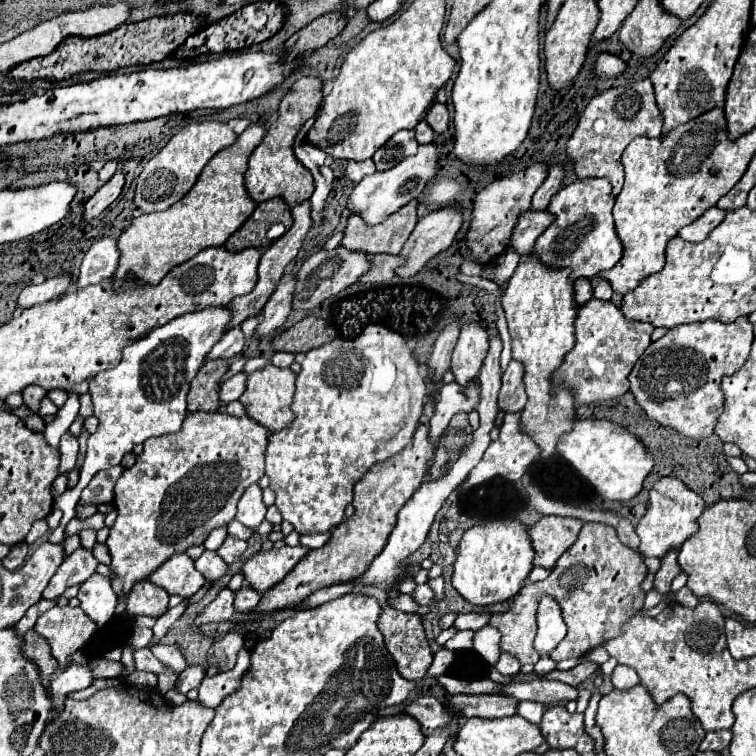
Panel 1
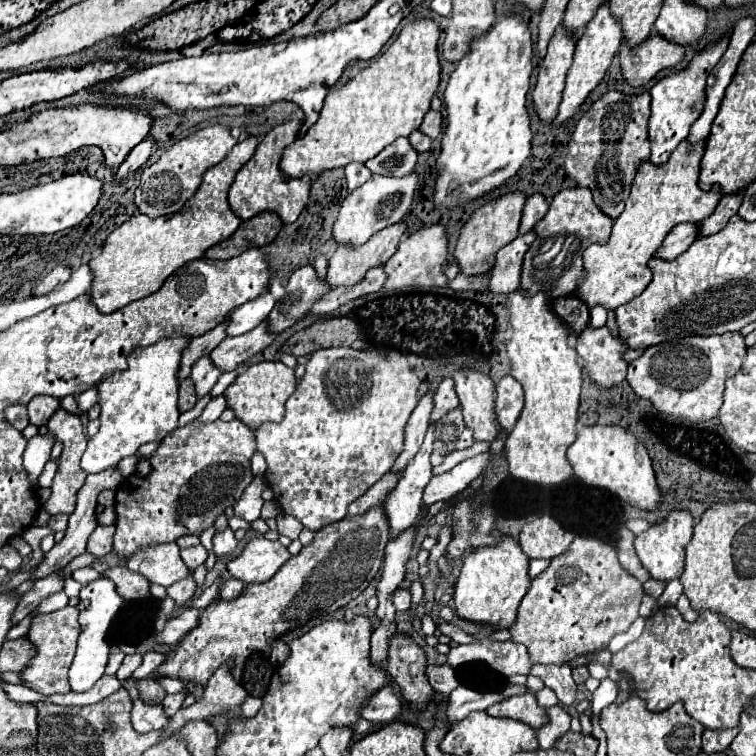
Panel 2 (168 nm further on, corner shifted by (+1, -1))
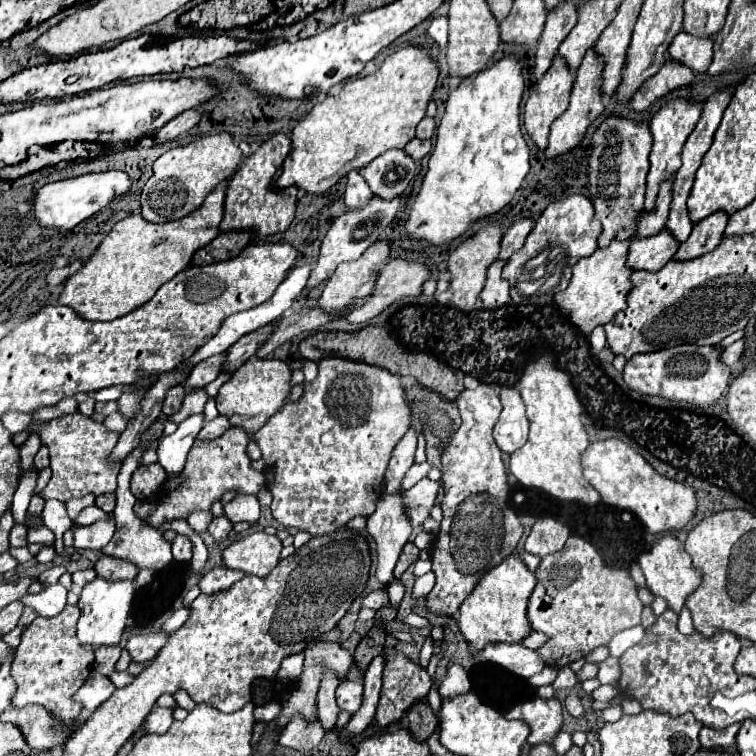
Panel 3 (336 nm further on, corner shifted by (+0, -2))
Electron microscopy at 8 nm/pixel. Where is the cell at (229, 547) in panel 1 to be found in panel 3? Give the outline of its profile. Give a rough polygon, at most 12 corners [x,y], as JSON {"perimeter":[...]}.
{"perimeter":[[225,514],[211,520],[207,532],[215,540],[227,538],[231,522]]}

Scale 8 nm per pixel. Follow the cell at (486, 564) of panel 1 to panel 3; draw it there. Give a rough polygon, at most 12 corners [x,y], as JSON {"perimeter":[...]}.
{"perimeter":[[509,556],[479,580],[457,624],[471,648],[521,642],[535,574]]}

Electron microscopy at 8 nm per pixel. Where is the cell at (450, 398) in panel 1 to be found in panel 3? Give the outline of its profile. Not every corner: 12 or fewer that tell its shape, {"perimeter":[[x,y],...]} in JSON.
{"perimeter":[[399,494],[367,518],[377,580],[387,584],[411,534]]}

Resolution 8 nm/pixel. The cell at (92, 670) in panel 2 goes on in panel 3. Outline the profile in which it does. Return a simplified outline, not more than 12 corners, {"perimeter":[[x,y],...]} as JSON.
{"perimeter":[[95,578],[79,596],[77,636],[119,644],[133,582]]}

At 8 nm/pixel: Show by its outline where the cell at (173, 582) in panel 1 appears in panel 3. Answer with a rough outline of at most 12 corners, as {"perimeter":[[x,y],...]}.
{"perimeter":[[141,450],[131,452],[115,490],[117,530],[103,554],[163,570],[171,544],[131,506]]}

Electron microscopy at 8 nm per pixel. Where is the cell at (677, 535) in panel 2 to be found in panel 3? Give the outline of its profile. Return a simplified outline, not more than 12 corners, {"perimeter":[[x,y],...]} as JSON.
{"perimeter":[[683,542],[639,556],[647,588],[675,614],[703,580]]}

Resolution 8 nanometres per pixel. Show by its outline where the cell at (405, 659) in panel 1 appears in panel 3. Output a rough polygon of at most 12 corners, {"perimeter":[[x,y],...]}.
{"perimeter":[[417,702],[409,712],[409,732],[425,742],[437,730],[429,704]]}

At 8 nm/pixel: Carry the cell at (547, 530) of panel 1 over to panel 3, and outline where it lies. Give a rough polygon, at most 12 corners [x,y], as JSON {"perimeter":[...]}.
{"perimeter":[[549,516],[531,528],[525,550],[543,558],[559,552],[571,532]]}

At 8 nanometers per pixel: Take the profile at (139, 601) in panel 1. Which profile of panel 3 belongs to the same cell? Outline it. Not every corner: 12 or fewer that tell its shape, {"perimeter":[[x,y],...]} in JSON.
{"perimeter":[[101,556],[93,568],[105,580],[135,580],[139,568]]}

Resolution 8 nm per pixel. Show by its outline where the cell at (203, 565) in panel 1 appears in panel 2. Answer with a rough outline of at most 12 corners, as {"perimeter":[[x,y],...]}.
{"perimeter":[[202,545],[180,551],[188,569],[204,565],[208,551]]}

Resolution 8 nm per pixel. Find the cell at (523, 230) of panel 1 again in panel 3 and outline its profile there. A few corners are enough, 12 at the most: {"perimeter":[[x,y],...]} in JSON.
{"perimeter":[[505,262],[489,266],[483,308],[511,304],[509,284],[501,278]]}

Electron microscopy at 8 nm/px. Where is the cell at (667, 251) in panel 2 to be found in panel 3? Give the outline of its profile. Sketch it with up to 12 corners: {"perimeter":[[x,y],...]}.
{"perimeter":[[667,230],[633,240],[627,268],[657,272],[679,242]]}

